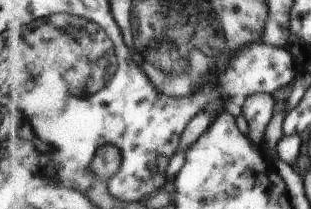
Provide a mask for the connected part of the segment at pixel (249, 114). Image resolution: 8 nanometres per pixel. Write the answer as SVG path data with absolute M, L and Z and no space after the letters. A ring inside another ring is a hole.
M261 92L246 97L240 104L241 113L249 125L248 136L261 147L276 110L276 100L270 93Z

